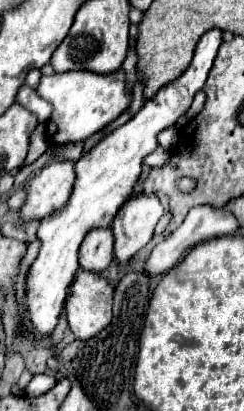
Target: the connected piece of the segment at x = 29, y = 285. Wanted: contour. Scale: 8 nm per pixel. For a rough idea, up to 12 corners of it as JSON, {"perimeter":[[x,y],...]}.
{"perimeter":[[207,31],[179,79],[75,163],[37,229],[27,323],[49,337],[91,229],[131,197],[157,135],[187,113],[221,45]]}

